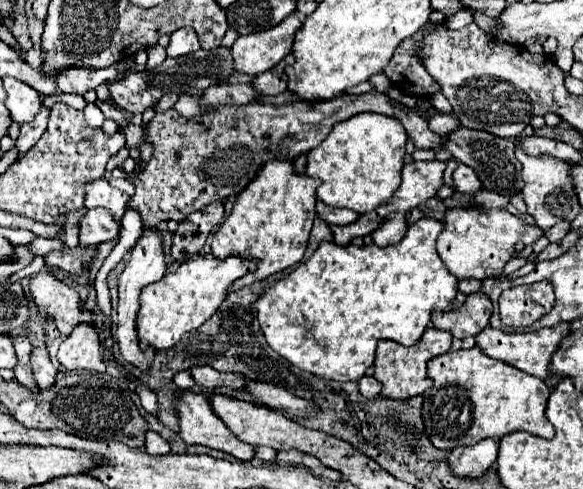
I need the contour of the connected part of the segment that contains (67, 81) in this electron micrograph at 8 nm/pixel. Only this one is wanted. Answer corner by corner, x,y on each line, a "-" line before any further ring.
133,58
123,60
119,64
111,64
111,66
101,68
101,70
93,70
93,68
69,68
67,72
55,76
57,90
71,92
71,94
83,94
83,92
87,92
91,88
97,88
99,84
113,82
113,80
121,78
127,72
129,64
133,64

